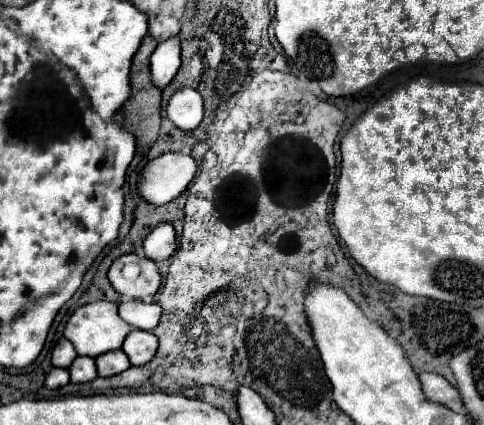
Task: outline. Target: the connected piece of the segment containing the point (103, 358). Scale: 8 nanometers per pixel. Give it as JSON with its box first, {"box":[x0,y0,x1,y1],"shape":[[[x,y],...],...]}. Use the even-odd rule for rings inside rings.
{"box":[95,351,131,377],"shape":[[[109,351],[105,355],[99,355],[95,359],[95,363],[97,363],[97,371],[101,377],[113,377],[131,367],[131,363],[123,351]]]}

